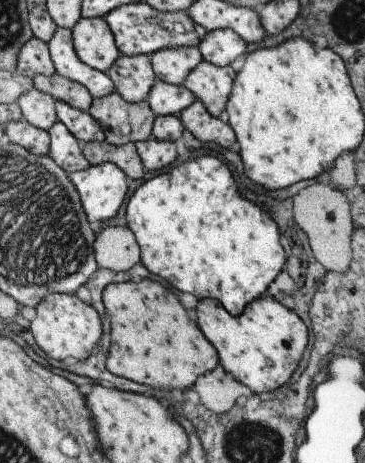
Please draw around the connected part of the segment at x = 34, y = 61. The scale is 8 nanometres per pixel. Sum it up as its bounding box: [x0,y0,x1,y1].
[16,37,56,79]

